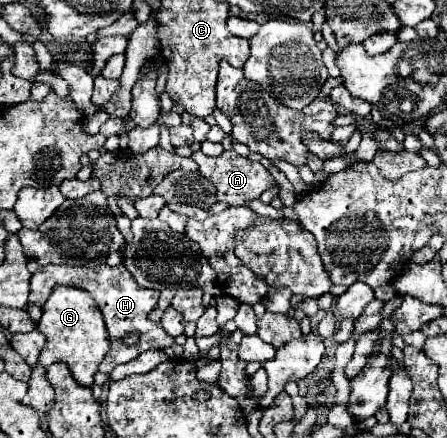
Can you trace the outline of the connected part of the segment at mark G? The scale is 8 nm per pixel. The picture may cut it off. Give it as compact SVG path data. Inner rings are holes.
M57 286L43 306L43 316L41 316L37 328L47 338L39 364L43 368L49 368L55 362L63 362L69 366L73 378L81 386L91 388L95 384L93 376L97 374L99 364L103 362L103 358L109 352L109 334L107 334L103 316L99 312L99 306L91 298L91 294L83 292L79 288Z

